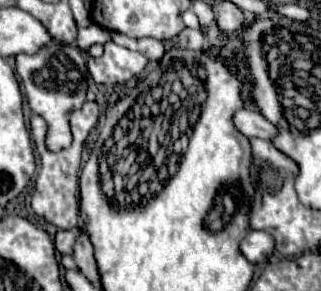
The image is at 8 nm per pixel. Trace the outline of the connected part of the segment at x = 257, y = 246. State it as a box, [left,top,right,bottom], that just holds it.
[240,230,274,264]

